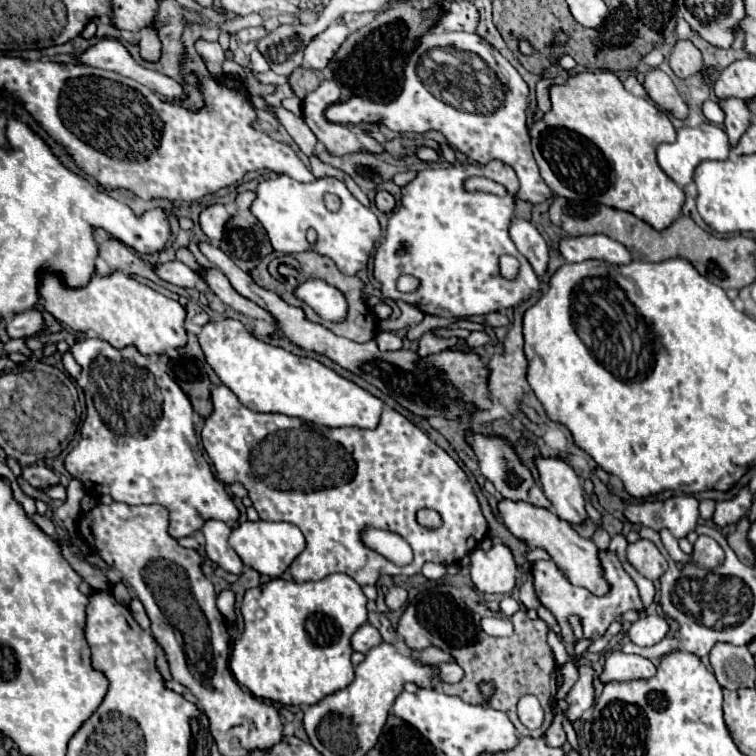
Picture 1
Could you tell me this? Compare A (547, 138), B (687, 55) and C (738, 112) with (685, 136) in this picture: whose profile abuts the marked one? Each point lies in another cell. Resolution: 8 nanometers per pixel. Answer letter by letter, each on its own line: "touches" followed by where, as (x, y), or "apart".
A: touches (662, 168)
B: apart
C: touches (727, 136)

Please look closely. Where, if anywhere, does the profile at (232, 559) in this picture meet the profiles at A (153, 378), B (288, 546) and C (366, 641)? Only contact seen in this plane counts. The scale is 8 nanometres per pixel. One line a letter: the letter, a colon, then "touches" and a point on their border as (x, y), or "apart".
A: touches (214, 519)
B: touches (235, 550)
C: apart

